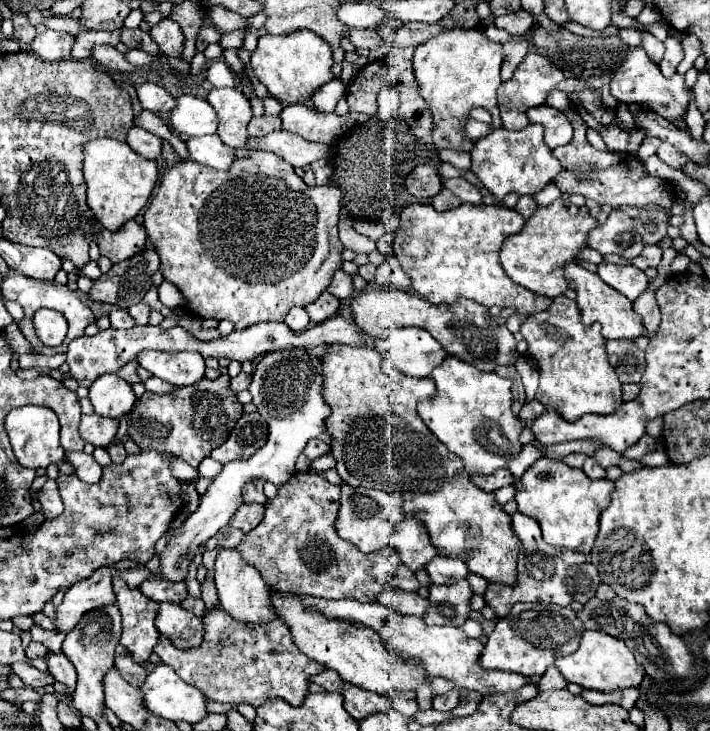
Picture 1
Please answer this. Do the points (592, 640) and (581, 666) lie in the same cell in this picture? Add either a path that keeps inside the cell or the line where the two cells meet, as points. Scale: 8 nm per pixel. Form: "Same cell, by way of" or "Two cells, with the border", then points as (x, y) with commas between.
Same cell, by way of (584, 653)

